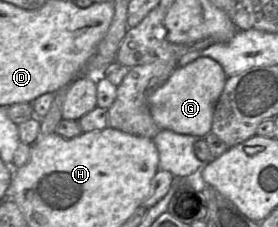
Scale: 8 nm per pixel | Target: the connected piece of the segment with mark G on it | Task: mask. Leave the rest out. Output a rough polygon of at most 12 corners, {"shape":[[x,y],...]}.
{"shape":[[210,57],[148,99],[161,130],[204,138],[227,78]]}

